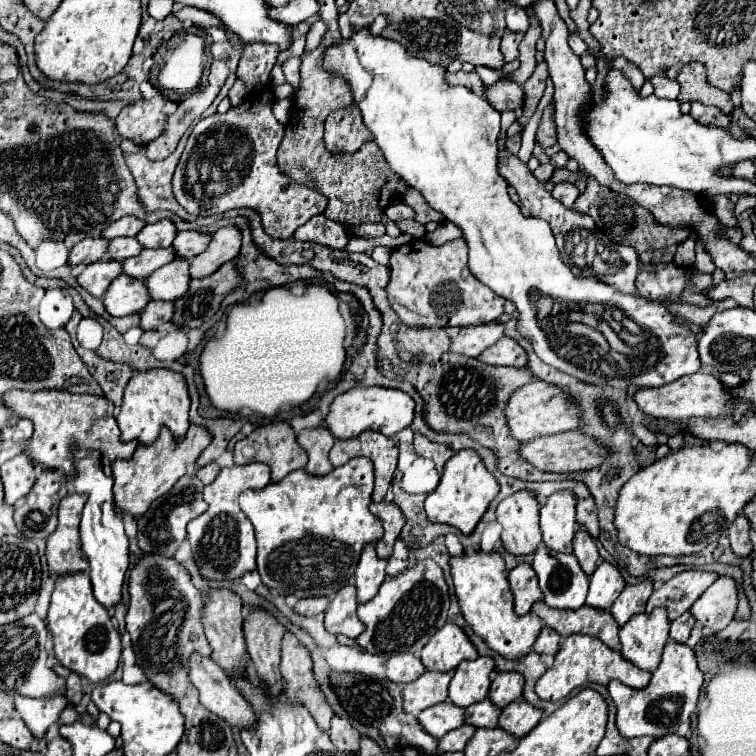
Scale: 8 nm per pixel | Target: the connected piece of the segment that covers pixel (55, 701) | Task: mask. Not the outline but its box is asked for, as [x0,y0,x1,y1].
[15,695,67,739]

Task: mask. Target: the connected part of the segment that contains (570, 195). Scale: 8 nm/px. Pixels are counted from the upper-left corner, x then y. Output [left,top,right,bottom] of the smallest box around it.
[551,183,579,209]

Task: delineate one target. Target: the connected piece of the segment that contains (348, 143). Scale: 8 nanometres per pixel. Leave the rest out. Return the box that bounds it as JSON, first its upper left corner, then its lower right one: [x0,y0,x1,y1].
[325,105,373,153]

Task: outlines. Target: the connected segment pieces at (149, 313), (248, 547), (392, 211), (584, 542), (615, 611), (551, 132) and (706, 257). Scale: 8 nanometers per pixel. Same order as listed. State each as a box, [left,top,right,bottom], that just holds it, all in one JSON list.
[[139,301,175,331],[187,463,269,581],[385,201,415,221],[573,529,599,575],[609,579,653,627],[535,105,557,149],[694,239,716,274]]

